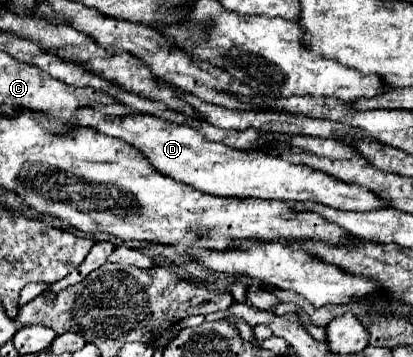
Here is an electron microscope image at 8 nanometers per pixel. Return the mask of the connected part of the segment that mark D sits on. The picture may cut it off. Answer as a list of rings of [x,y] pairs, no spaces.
[[[81,108],[75,114],[81,126],[89,126],[101,134],[117,136],[137,150],[141,150],[147,160],[165,176],[171,176],[177,182],[189,184],[205,194],[225,196],[225,198],[261,198],[261,200],[285,200],[285,202],[317,202],[335,210],[353,210],[353,212],[371,212],[387,208],[389,202],[373,196],[365,186],[347,184],[339,178],[313,170],[305,164],[287,162],[275,154],[265,152],[243,152],[229,148],[223,142],[207,140],[199,130],[191,126],[181,126],[167,122],[157,116],[135,114],[125,118],[111,118],[93,108]]]

